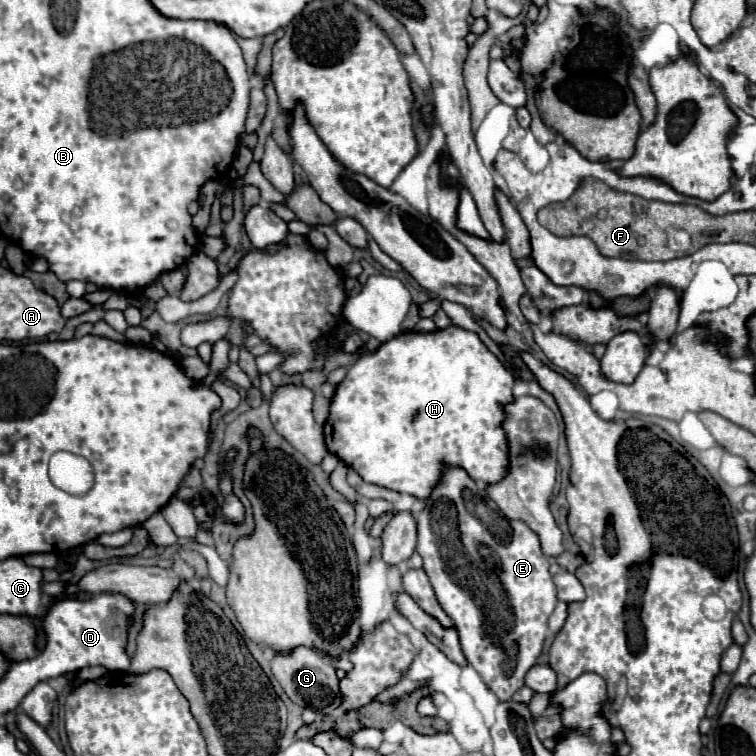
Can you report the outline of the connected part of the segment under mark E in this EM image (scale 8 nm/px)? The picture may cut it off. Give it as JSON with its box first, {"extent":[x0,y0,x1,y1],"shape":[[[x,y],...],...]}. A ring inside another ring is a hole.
{"extent":[416,468,558,700],"shape":[[[448,468],[428,500],[430,506],[418,518],[416,552],[424,560],[424,570],[440,606],[458,630],[466,660],[480,672],[486,686],[494,690],[500,700],[510,700],[512,694],[524,686],[524,674],[536,664],[536,658],[542,652],[548,630],[546,622],[558,602],[548,572],[550,560],[544,556],[536,532],[522,520],[508,520],[484,488],[480,488],[462,468]],[[466,496],[472,498],[472,510],[466,504]]]}

